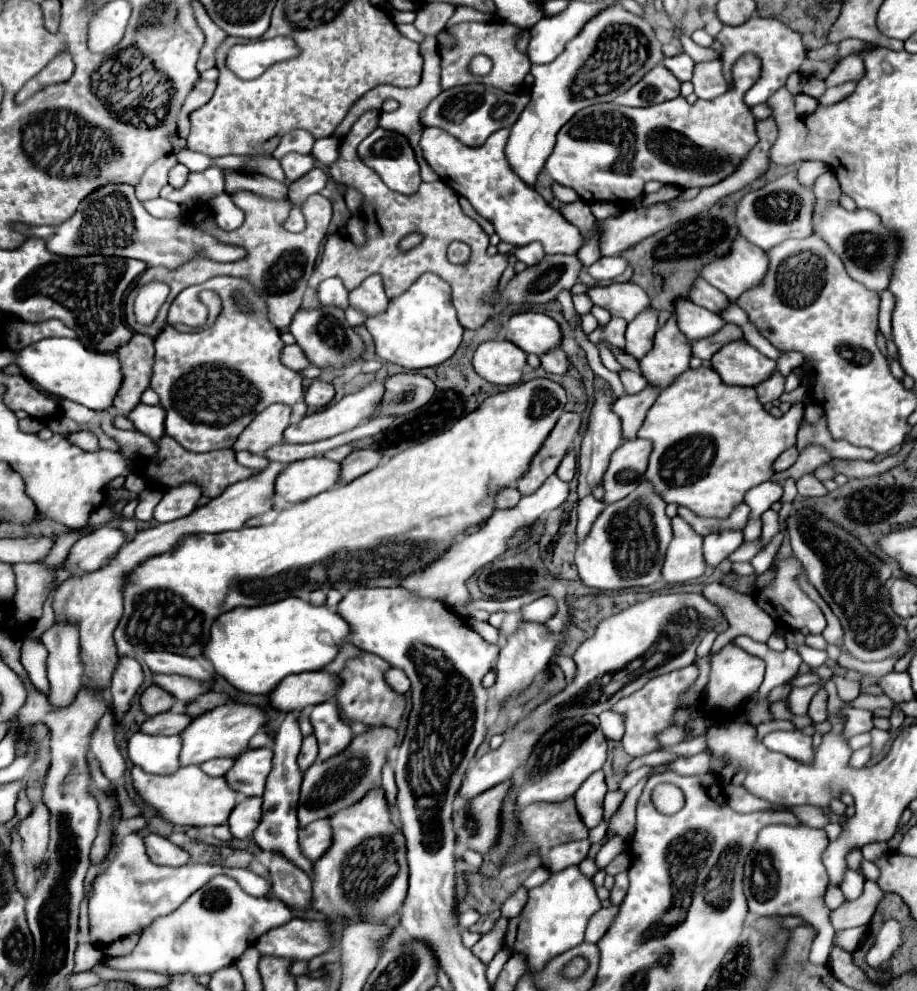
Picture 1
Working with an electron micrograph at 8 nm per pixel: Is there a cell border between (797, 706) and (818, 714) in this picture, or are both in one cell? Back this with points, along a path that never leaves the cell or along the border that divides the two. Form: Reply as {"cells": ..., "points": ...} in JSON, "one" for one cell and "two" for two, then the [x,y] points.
{"cells":"two","points":[[808,714],[809,704],[813,698],[813,695],[822,686]]}

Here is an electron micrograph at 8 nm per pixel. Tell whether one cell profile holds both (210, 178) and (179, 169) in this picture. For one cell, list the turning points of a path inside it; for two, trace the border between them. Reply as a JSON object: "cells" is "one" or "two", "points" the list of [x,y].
{"cells":"two","points":[[168,185],[173,186],[177,189],[181,189],[186,184],[189,173]]}

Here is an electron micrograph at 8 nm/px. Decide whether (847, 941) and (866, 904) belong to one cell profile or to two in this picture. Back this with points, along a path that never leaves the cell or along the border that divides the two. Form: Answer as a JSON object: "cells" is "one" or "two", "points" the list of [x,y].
{"cells":"two","points":[[835,931],[868,925]]}

